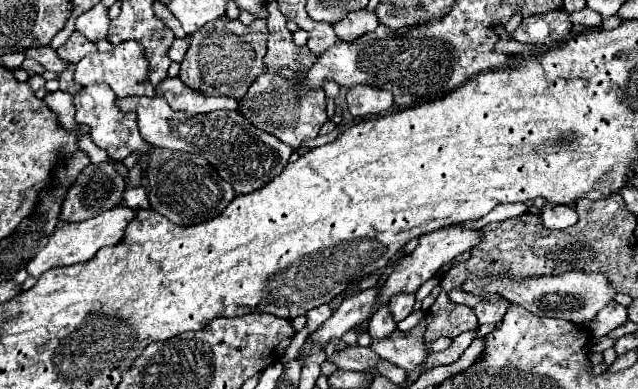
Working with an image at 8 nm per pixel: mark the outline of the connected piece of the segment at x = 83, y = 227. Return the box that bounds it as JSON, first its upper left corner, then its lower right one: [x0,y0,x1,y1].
[27,206,135,278]

